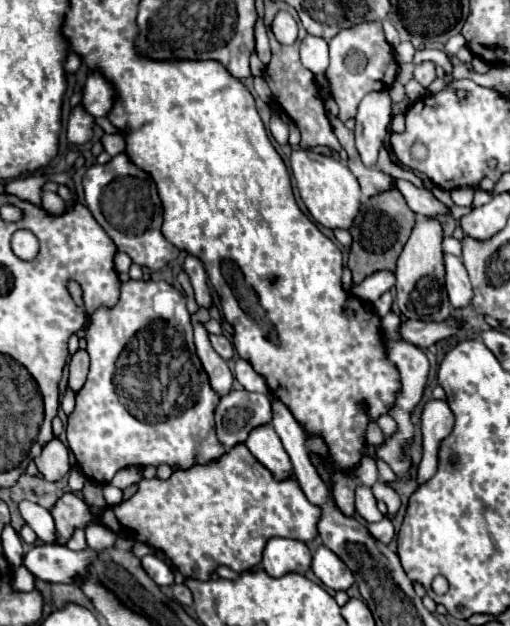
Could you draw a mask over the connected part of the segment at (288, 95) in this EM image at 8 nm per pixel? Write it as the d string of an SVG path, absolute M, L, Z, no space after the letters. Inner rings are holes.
M300 27L298 39L292 45L282 45L282 43L276 41L276 37L272 33L268 33L268 35L270 35L270 47L272 47L272 61L268 63L268 67L264 71L264 79L270 85L270 91L272 91L274 99L276 99L276 103L298 125L298 129L302 133L300 147L302 149L312 149L316 145L326 145L326 147L330 147L334 151L340 151L340 143L338 143L338 139L336 139L336 135L332 131L332 125L328 121L324 103L322 103L322 99L318 95L316 83L314 83L314 75L312 75L312 71L308 71L300 63L298 47L300 47L300 41L306 37L304 27Z

